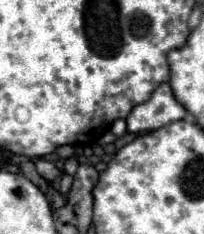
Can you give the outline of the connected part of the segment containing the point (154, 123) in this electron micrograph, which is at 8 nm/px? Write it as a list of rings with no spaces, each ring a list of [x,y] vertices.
[[[162,83],[148,101],[136,105],[126,117],[130,133],[144,133],[160,129],[168,123],[184,119],[186,109],[174,99],[174,93],[168,83]]]

